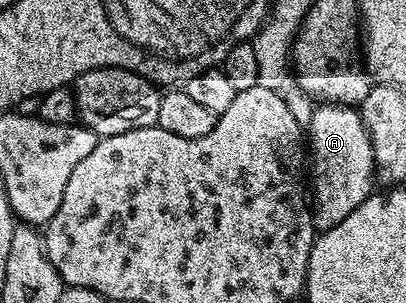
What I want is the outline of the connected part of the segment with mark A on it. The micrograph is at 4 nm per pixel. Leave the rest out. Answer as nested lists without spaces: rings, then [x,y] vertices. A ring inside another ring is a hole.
[[[324,103],[308,121],[308,159],[313,223],[317,232],[331,230],[373,192],[374,148],[361,114],[353,106]]]

